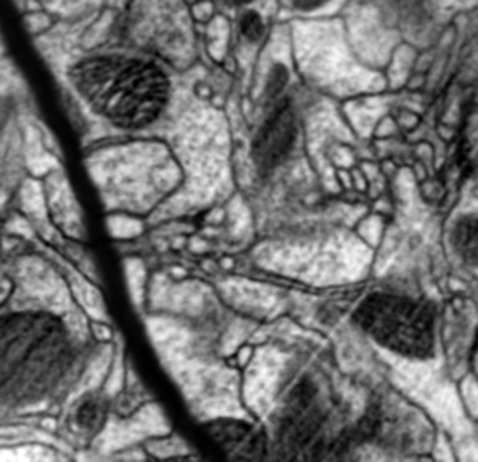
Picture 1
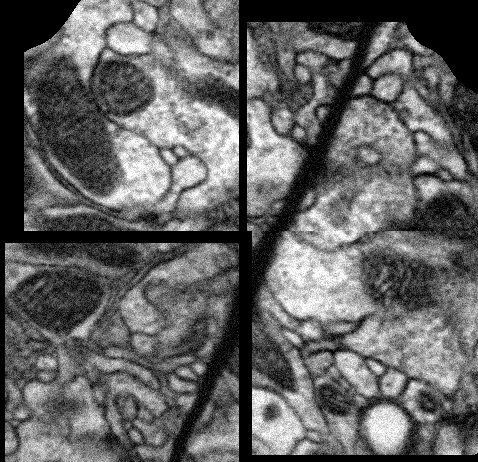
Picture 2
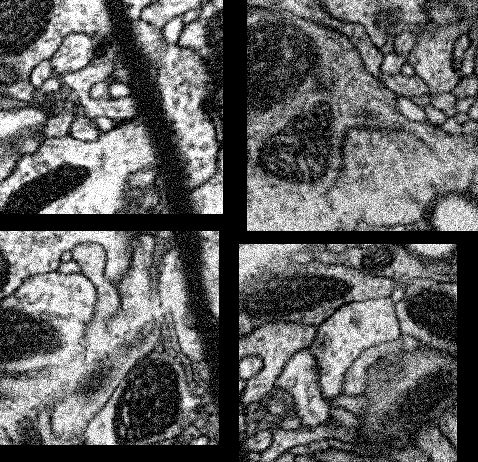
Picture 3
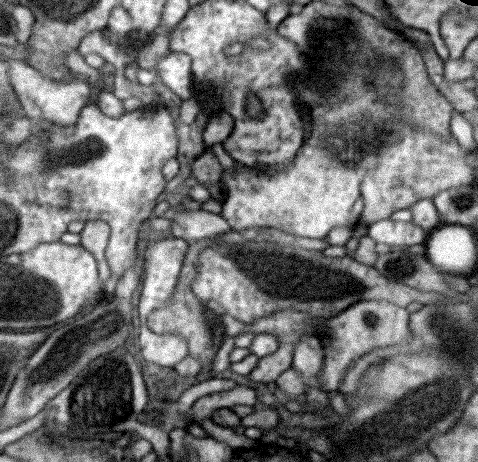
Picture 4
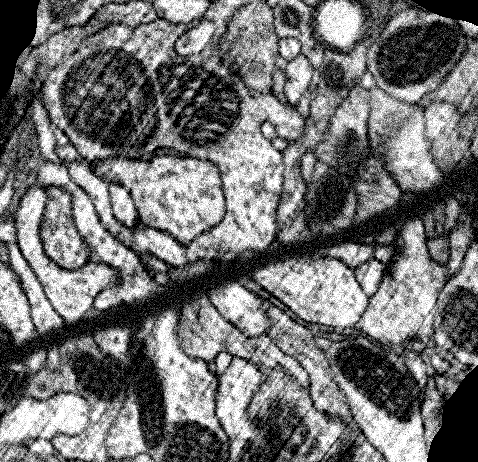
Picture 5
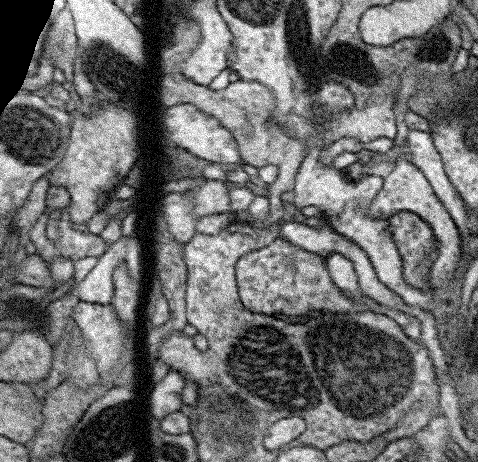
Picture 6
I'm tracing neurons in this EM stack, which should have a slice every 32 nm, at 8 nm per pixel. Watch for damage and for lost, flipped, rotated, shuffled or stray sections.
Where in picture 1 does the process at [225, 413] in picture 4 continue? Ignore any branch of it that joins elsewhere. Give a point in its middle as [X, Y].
[434, 188]

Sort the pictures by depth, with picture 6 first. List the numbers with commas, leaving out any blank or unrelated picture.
6, 5, 1, 3, 2, 4

